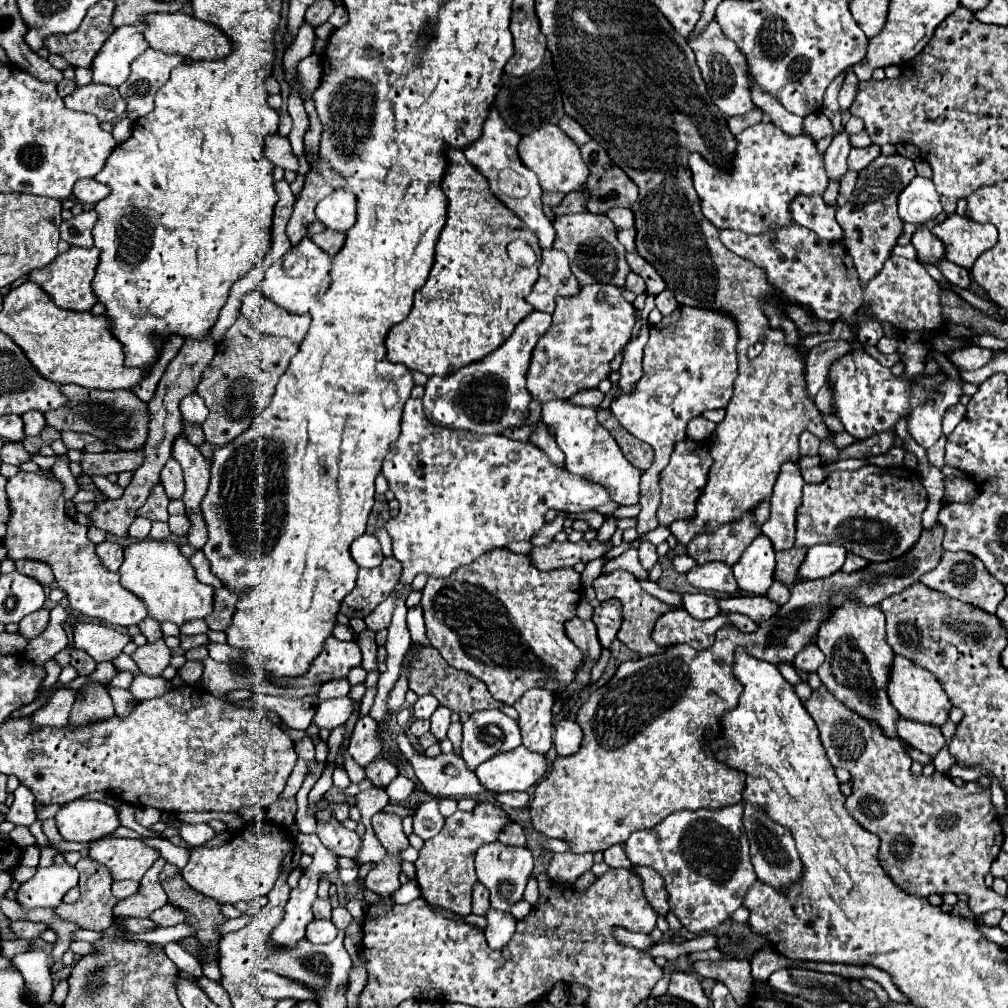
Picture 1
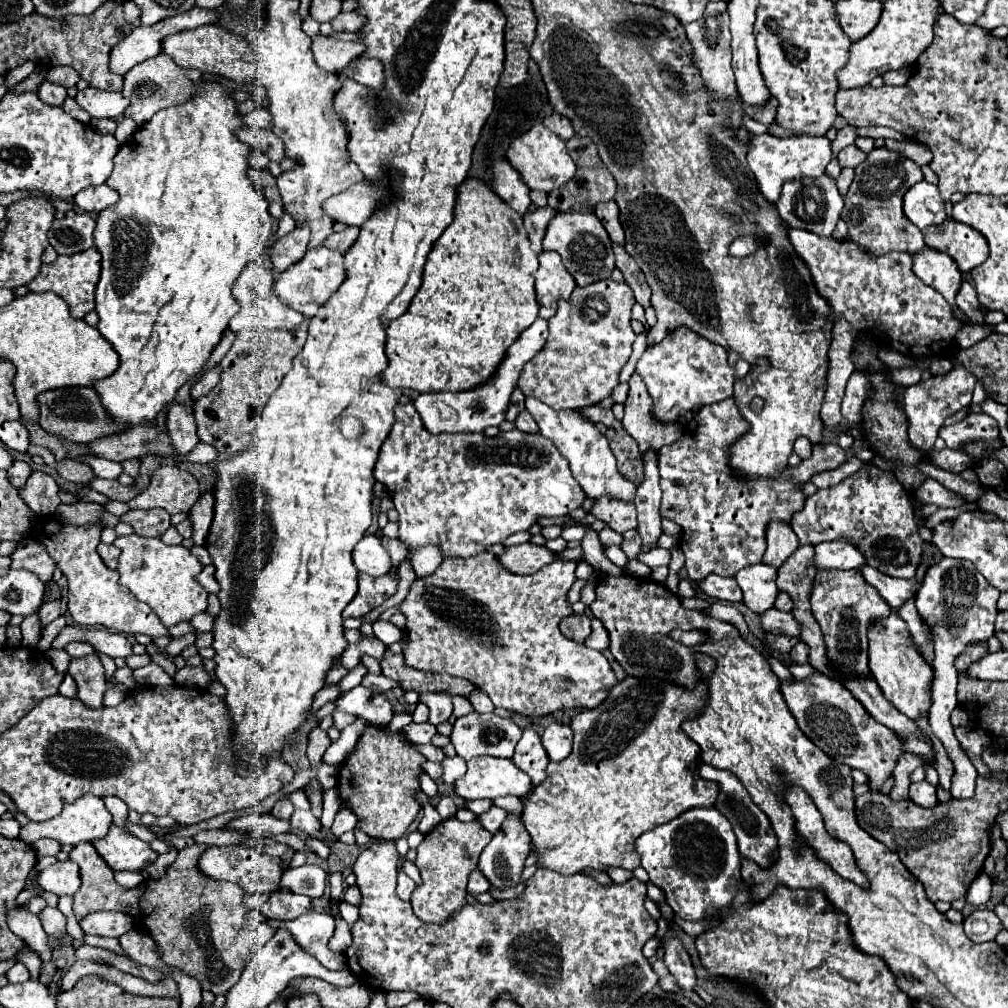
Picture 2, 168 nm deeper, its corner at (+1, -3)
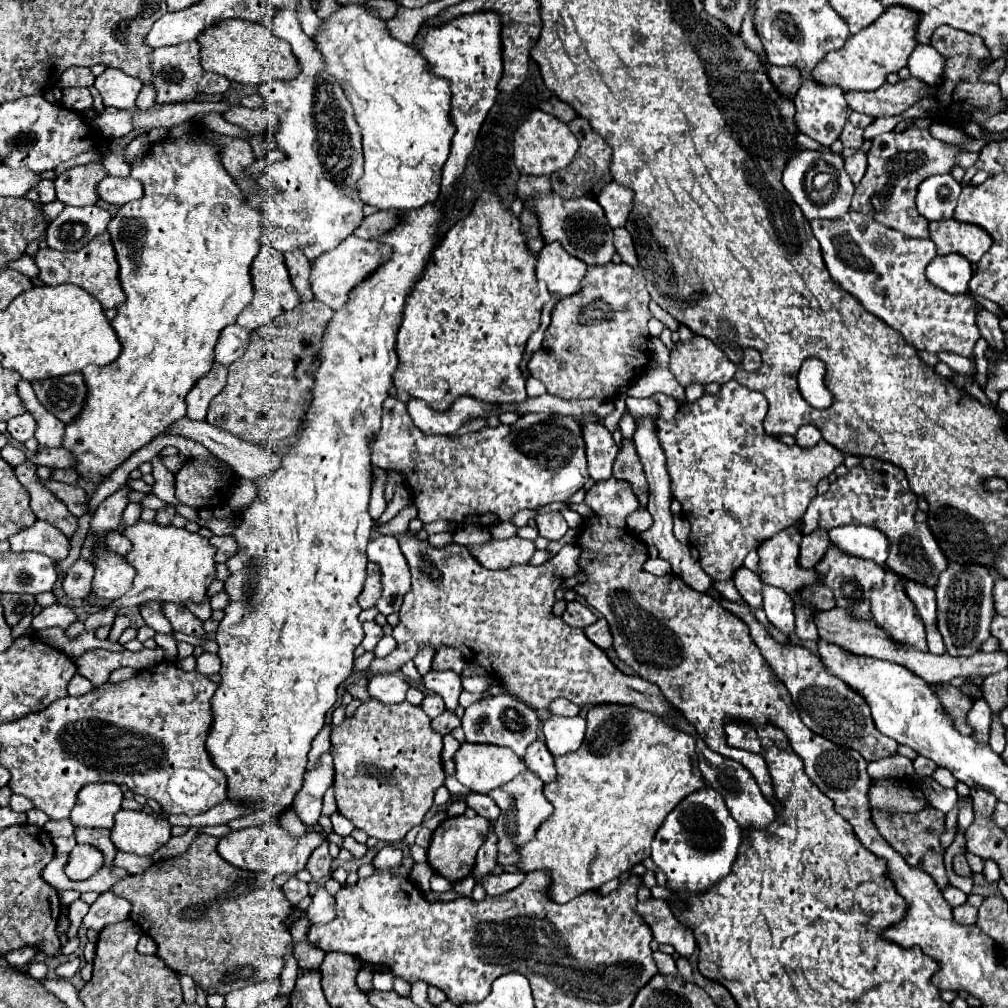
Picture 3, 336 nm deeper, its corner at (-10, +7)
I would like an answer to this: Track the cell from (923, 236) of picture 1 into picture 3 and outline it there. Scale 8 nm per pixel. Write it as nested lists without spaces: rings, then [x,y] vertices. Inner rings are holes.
[[[956,255],[934,257],[932,263],[926,267],[926,277],[932,285],[948,293],[968,293],[968,281],[972,277],[972,265]]]

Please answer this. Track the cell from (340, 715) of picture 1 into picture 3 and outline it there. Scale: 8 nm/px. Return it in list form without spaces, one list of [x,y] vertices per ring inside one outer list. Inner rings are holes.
[[[378,673],[370,679],[368,691],[372,697],[376,697],[382,703],[400,703],[406,699],[410,683],[404,675],[396,673]]]

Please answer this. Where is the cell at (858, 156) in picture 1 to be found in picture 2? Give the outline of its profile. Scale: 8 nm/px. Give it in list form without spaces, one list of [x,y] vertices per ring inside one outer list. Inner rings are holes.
[[[849,145],[849,147],[845,147],[839,153],[837,159],[839,159],[839,165],[841,167],[857,167],[857,165],[861,165],[867,159],[867,155],[861,149],[857,149],[855,145]]]

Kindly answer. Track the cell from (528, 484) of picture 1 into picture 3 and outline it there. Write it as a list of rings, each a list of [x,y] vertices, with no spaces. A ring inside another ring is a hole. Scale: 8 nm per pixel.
[[[388,397],[382,405],[382,429],[370,443],[370,457],[372,465],[380,469],[398,469],[404,475],[422,523],[448,519],[456,525],[492,525],[508,521],[520,509],[540,509],[552,501],[568,501],[568,497],[582,489],[588,479],[580,421],[576,417],[554,413],[528,413],[514,425],[484,427],[462,437],[446,437],[426,435],[416,429],[406,413],[406,405],[394,397]]]

